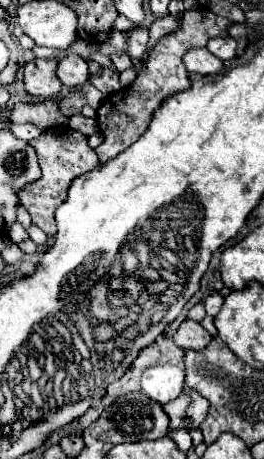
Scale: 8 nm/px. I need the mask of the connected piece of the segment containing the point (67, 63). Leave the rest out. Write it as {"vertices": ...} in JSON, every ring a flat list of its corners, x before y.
{"vertices":[[67,55,59,61,57,77,61,79,63,85,81,85,89,77,89,65,85,59,77,55]]}

